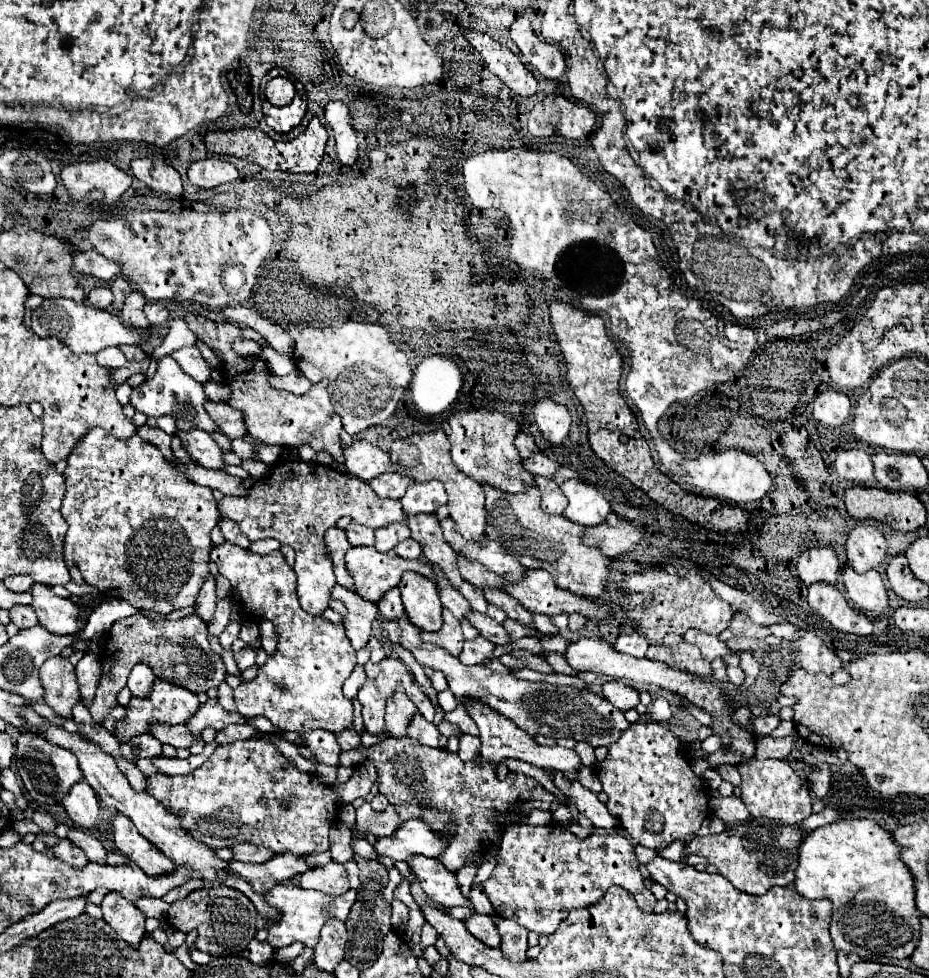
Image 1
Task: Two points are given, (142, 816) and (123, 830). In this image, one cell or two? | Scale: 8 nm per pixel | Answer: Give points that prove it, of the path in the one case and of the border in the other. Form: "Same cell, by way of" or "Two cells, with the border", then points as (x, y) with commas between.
Two cells, with the border (118, 811), (121, 814), (125, 814), (127, 818), (130, 818), (131, 822), (137, 827), (137, 830), (161, 852)

